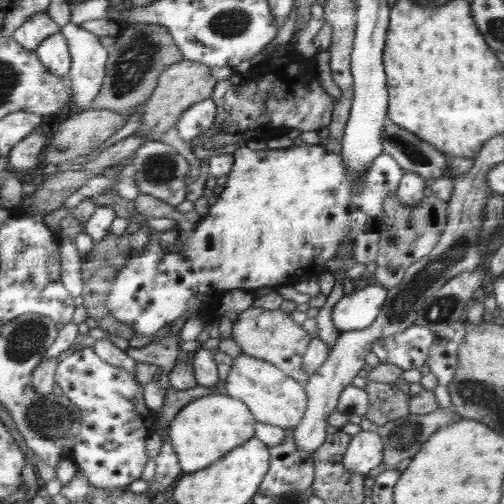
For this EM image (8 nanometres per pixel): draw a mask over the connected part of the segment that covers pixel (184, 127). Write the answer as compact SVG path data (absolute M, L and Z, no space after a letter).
M212 96L186 110L177 126L182 139L194 141L200 134L206 133L217 121L218 109Z

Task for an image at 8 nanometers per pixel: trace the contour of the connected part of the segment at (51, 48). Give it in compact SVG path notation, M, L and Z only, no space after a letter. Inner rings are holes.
M62 31L46 39L37 50L38 56L51 71L59 75L70 75L73 68L69 38Z

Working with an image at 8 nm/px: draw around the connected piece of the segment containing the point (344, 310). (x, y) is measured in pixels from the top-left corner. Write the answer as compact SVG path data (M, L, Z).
M377 282L362 285L336 302L331 316L334 327L339 332L363 330L372 325L380 314L388 296L388 289Z

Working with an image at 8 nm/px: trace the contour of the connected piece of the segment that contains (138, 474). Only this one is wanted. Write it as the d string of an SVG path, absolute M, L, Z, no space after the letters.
M89 343L61 362L57 383L84 412L84 428L74 439L72 457L92 486L104 490L128 488L140 480L151 460L146 444L158 432L158 413L146 404L136 374L106 362Z

